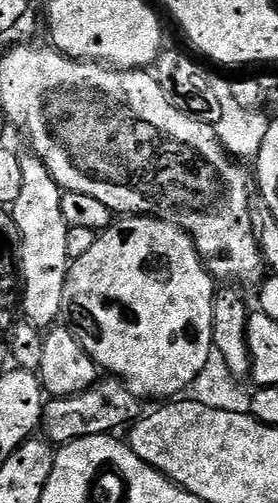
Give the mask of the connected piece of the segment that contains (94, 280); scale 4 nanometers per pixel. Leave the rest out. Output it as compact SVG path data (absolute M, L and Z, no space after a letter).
M129 215L116 218L107 230L98 232L90 249L70 264L64 283L65 319L74 331L77 341L81 341L85 353L89 353L91 360L108 376L126 381L140 396L148 395L151 399L159 399L155 401L171 401L182 396L192 386L209 361L209 355L213 350L213 301L216 290L216 280L207 272L207 266L199 256L195 242L180 227L166 223L163 219L156 219L153 215Z

